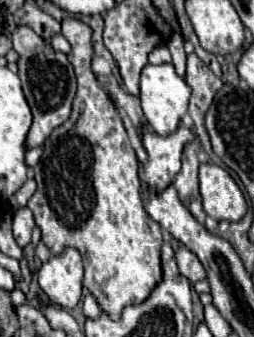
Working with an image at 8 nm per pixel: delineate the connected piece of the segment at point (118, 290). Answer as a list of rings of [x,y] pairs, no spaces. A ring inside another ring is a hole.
[[[63,20],[61,34],[69,40],[73,52],[69,54],[71,64],[75,66],[77,74],[77,96],[73,104],[73,116],[67,124],[59,126],[45,142],[45,152],[39,164],[33,168],[37,190],[27,202],[33,210],[35,222],[41,228],[41,242],[51,250],[51,254],[61,254],[67,246],[79,250],[83,266],[85,266],[85,280],[83,286],[97,298],[101,310],[111,316],[111,320],[119,320],[123,308],[127,304],[143,304],[147,296],[151,296],[151,288],[159,284],[161,270],[161,228],[155,224],[141,204],[141,182],[139,182],[139,162],[135,150],[131,146],[129,134],[123,126],[121,116],[117,114],[109,94],[99,86],[95,74],[91,72],[91,28],[79,20]]]

